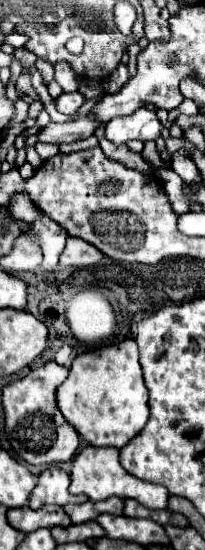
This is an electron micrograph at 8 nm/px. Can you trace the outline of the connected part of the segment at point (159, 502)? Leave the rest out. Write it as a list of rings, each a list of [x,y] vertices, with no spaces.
[[[85,446],[75,456],[73,468],[71,468],[71,486],[69,486],[69,490],[73,494],[85,494],[93,502],[105,500],[109,496],[133,498],[139,504],[143,504],[147,508],[153,508],[153,510],[165,508],[167,498],[169,498],[169,492],[165,490],[165,486],[157,486],[153,482],[143,482],[143,480],[131,476],[129,472],[125,472],[123,466],[119,464],[119,450],[117,448],[95,448],[95,446]]]

